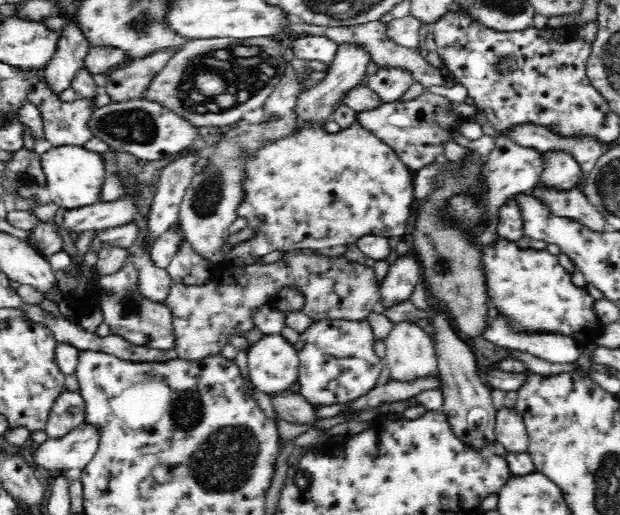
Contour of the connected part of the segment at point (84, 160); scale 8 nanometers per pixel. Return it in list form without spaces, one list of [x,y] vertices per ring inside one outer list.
[[[65,145],[52,147],[39,155],[51,202],[65,209],[81,208],[99,201],[99,192],[110,168],[104,166],[102,155],[85,147]]]

